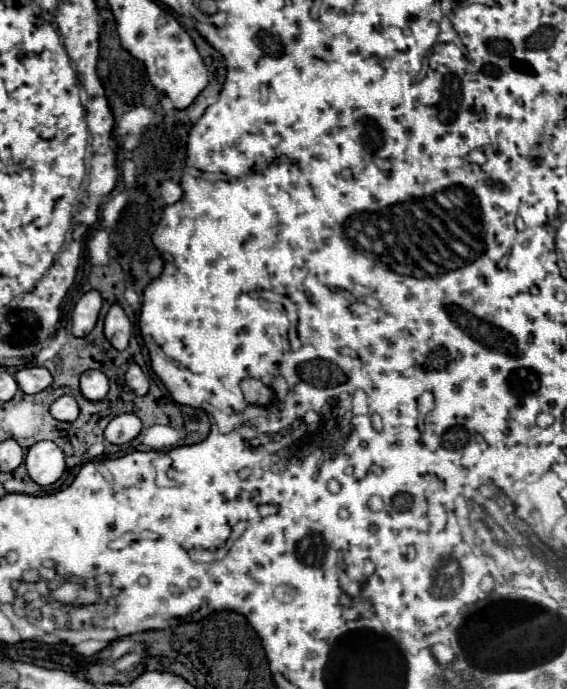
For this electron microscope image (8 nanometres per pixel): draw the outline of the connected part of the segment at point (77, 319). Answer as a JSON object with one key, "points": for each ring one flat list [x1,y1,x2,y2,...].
{"points":[[97,290,83,294,73,310,73,334,87,336,95,328,99,310,101,310,101,294]]}

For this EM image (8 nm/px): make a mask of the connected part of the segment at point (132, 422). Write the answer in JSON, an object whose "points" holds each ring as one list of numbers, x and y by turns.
{"points":[[121,414,105,428,105,440,111,444,131,442,141,432,141,420,135,414]]}

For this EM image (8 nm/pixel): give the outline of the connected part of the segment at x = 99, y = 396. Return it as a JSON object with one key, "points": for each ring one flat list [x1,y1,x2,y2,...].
{"points":[[87,370,83,372,81,376,81,394,87,398,87,400,103,400,109,392,109,380,103,372,99,370]]}

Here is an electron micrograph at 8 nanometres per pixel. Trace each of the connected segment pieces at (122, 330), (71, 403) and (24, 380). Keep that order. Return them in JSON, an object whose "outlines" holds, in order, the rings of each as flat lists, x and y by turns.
{"outlines":[[[113,304,105,318,105,338,117,350,125,350,129,344,129,336,131,336,131,322,129,322,127,314,123,312,123,308]],[[61,396,51,404,51,414,61,422,75,422,79,418,79,406,73,396]],[[33,366,33,368,23,368,15,374,15,380,19,384,19,388,25,392,25,394,37,394,45,388,49,388,53,384,53,378,49,374,47,368,41,368,41,366]]]}

